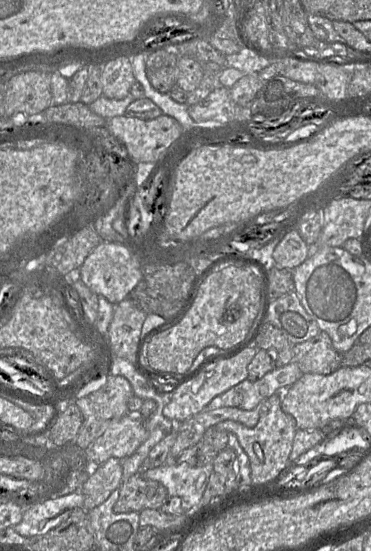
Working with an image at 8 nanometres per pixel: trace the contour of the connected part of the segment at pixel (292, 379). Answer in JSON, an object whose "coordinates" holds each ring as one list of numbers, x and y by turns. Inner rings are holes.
{"coordinates":[[294,361,283,367,275,367,261,379,256,381,245,379,216,396,204,410,214,410,221,407,252,410,276,392,282,392,283,396,283,392,300,379,302,374]]}

